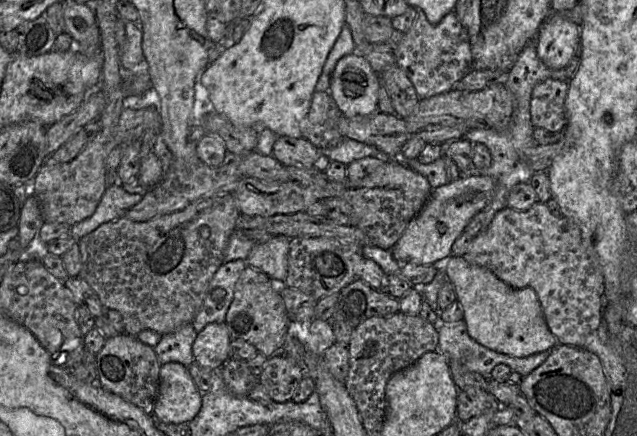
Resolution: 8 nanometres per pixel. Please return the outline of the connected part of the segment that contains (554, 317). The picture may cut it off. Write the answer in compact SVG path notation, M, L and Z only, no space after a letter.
M537 201L527 210L505 207L498 211L488 228L473 238L463 257L471 264L490 270L512 288L532 288L539 299L548 329L561 345L585 346L586 338L603 321L604 277L597 256L584 245L579 227L564 216L553 216L545 203Z

